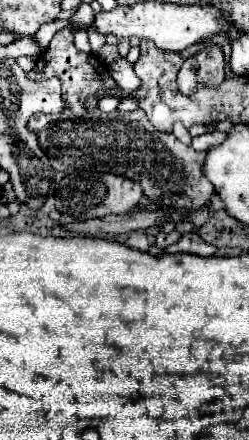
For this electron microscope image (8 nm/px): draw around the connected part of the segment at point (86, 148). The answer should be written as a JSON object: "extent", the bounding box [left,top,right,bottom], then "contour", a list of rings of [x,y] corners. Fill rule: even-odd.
{"extent":[28,28,214,210],"contour":[[[72,28],[60,30],[50,46],[44,50],[38,66],[28,72],[32,80],[46,80],[58,76],[62,80],[64,92],[64,112],[44,114],[48,118],[32,118],[28,128],[38,136],[38,142],[44,152],[54,162],[54,170],[72,174],[72,172],[112,172],[128,176],[138,182],[144,194],[160,206],[170,208],[188,208],[198,210],[208,206],[214,186],[202,174],[202,164],[206,152],[196,152],[192,146],[184,146],[172,134],[160,134],[146,118],[142,110],[136,112],[110,112],[104,114],[98,108],[86,110],[82,104],[88,96],[96,94],[102,88],[114,86],[108,66],[98,60],[94,54],[80,52],[74,46]],[[42,64],[42,72],[40,72]]]}

